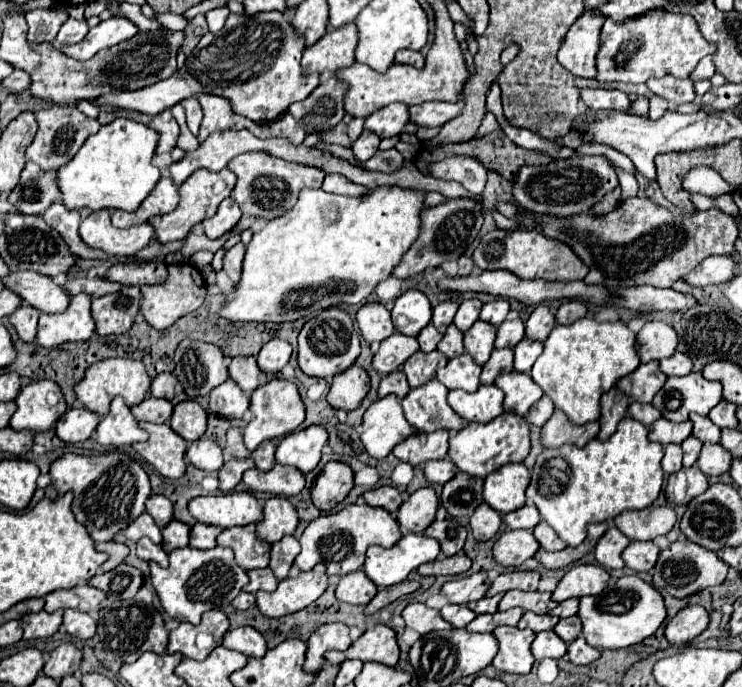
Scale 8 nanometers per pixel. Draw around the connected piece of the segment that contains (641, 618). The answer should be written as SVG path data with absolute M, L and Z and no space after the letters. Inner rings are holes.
M630 575L630 577L620 577L614 585L608 585L600 595L582 597L578 617L582 619L584 627L582 637L588 641L588 645L598 649L622 649L636 645L646 637L654 635L666 619L666 607L662 595L652 585L648 585L636 575ZM614 611L624 611L624 613L614 613ZM602 643L614 643L614 645L602 645Z

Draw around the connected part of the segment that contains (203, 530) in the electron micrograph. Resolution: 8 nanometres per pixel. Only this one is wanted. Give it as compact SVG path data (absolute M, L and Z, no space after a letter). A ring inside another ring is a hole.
M196 523L190 531L190 547L194 549L212 549L216 547L216 537L222 533L220 527Z

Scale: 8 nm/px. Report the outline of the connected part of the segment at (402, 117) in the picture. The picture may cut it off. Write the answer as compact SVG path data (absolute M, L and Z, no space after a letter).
M392 103L386 105L384 109L378 109L370 117L366 117L364 129L376 133L380 139L384 137L394 137L400 135L402 127L408 123L408 105L402 103Z

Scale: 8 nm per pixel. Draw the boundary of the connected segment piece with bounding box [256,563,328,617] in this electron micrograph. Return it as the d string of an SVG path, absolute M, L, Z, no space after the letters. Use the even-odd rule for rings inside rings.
M320 563L312 571L280 581L278 589L272 593L258 591L256 605L260 613L266 617L290 615L314 603L324 593L326 587L328 587L328 575L326 567Z

